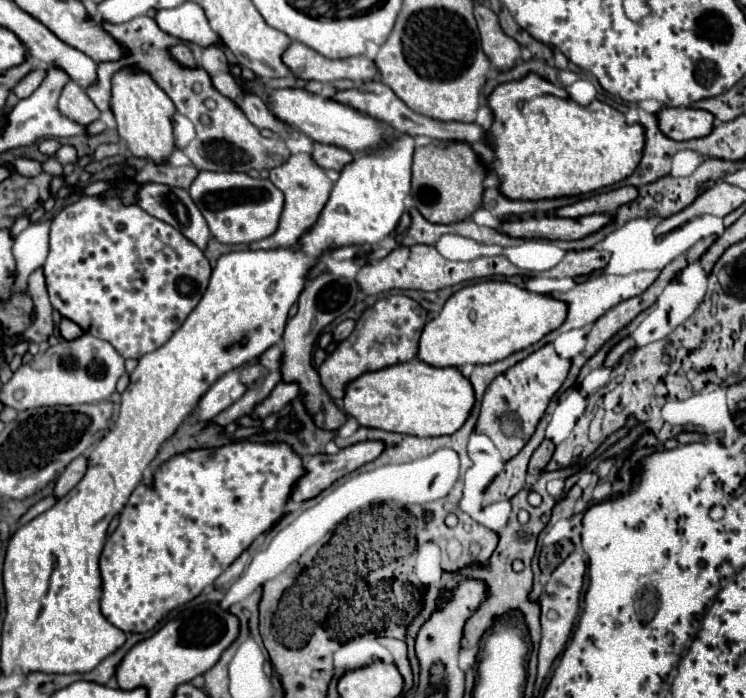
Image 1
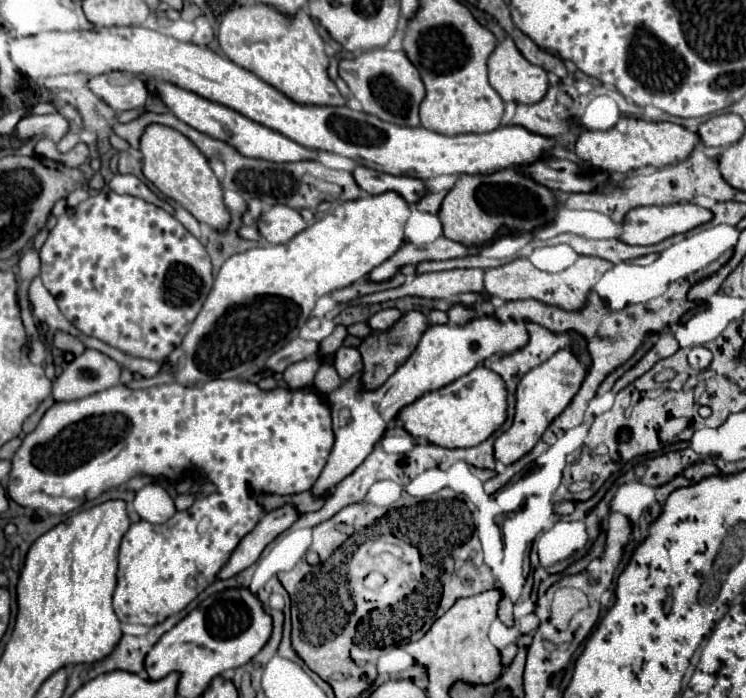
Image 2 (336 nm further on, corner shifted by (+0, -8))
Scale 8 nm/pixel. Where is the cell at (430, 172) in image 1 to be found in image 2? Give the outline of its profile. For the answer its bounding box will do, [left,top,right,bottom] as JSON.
[439,168,559,246]

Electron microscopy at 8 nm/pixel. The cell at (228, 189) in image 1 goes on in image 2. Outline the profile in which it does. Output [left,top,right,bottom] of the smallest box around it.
[257,204,307,244]

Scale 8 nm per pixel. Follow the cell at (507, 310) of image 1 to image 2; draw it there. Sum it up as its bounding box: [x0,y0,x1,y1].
[311,316,527,498]

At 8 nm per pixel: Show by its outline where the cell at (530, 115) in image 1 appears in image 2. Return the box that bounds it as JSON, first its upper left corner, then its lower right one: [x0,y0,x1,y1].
[575,118,701,174]

